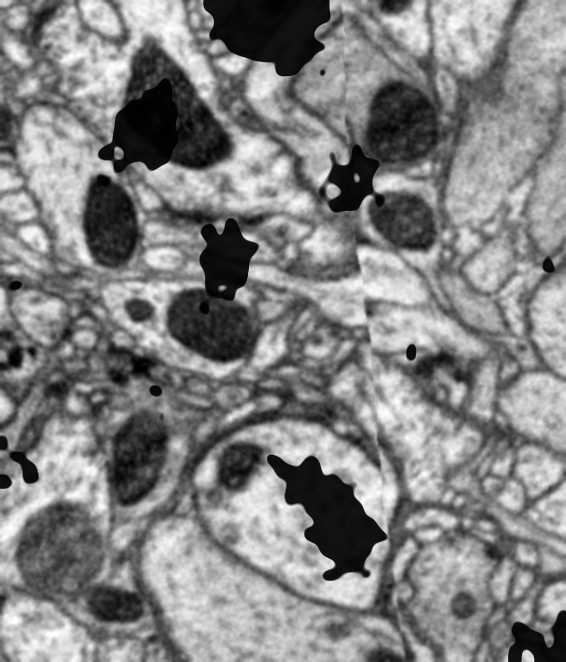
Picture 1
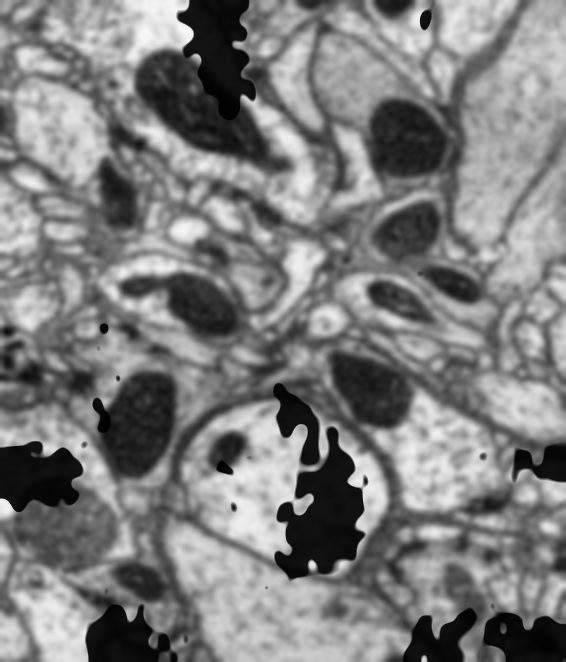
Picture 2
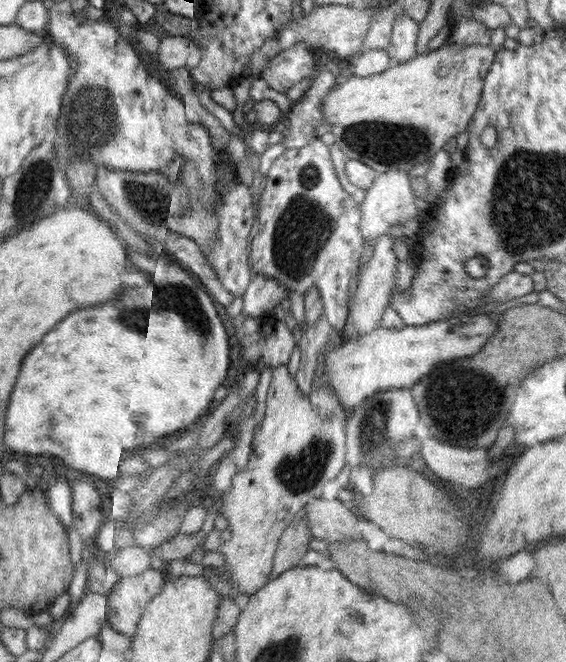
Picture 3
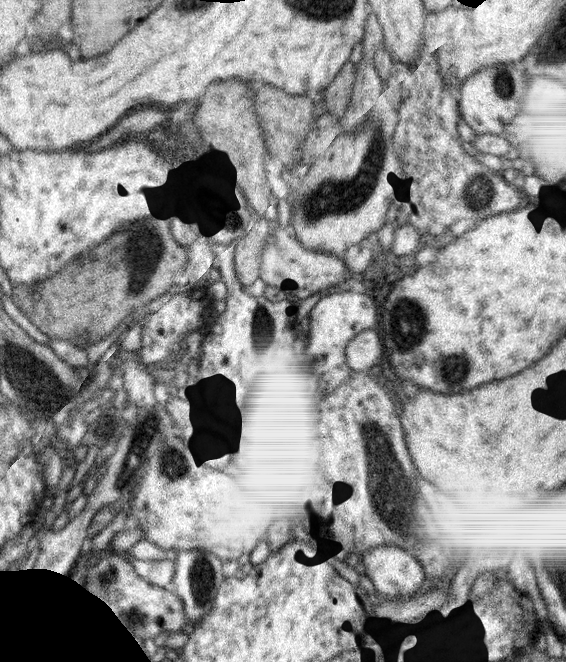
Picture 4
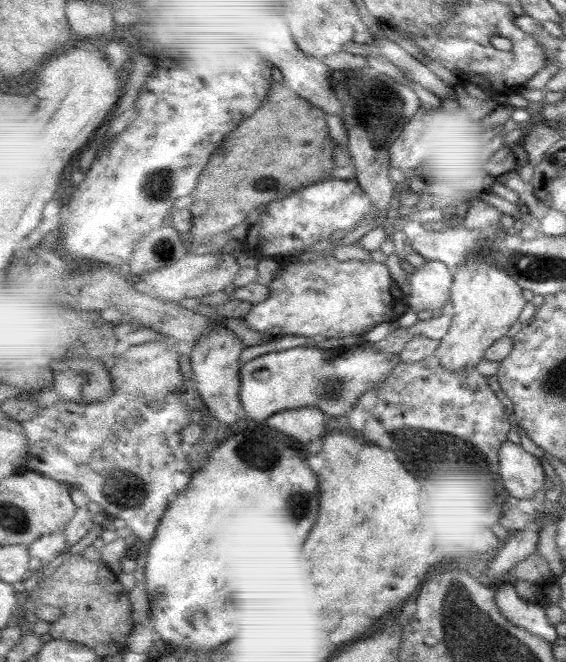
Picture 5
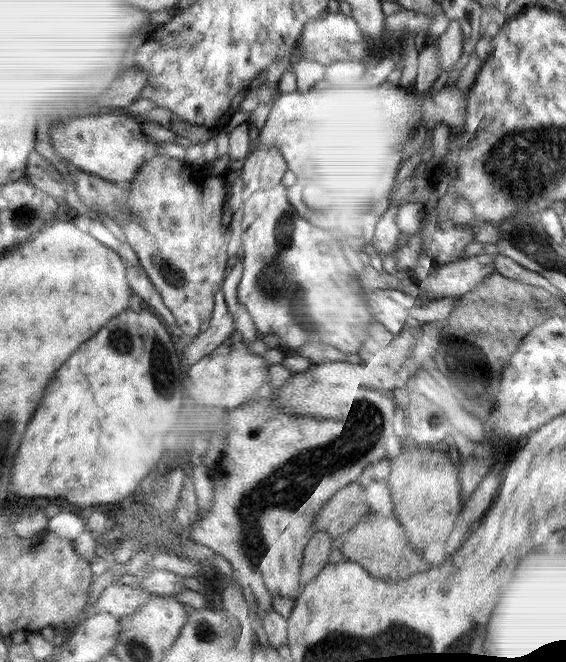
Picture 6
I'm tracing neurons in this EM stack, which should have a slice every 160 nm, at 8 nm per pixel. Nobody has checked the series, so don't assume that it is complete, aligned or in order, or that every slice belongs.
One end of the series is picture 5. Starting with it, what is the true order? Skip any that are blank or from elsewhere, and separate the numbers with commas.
5, 4, 6, 3, 1, 2

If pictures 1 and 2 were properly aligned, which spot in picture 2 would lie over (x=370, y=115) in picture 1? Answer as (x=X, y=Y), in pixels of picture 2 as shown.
(x=366, y=143)

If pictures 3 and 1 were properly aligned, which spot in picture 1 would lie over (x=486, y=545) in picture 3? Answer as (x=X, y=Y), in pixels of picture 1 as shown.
(x=515, y=130)

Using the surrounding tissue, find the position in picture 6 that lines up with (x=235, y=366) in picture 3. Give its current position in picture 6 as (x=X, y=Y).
(x=190, y=395)

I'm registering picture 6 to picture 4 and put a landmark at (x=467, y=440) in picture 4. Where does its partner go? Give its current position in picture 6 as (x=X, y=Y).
(x=88, y=289)

